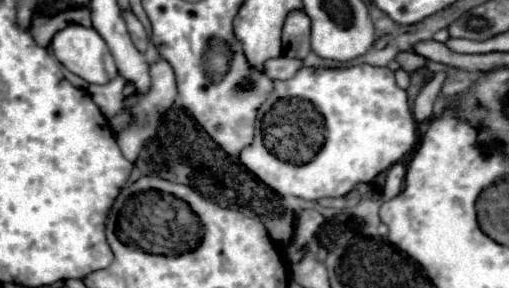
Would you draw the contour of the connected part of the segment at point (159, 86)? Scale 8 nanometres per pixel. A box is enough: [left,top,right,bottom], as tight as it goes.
[118,61,178,161]

